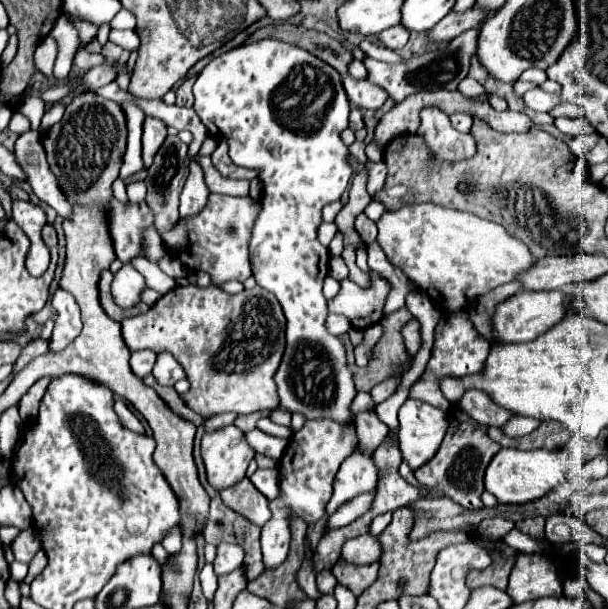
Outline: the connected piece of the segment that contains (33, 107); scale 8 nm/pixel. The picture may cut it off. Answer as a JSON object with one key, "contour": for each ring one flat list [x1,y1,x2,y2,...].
{"contour":[[32,94,32,96,26,98,26,102,22,106,18,106,16,112,22,112,30,120,32,128,38,130,40,122,42,122,42,116,44,116,44,102,40,100,38,94]]}

